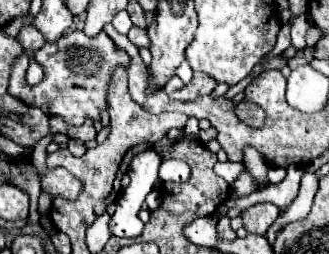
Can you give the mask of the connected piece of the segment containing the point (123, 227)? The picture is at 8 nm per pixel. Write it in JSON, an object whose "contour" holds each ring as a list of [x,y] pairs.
{"contour":[[[141,151],[133,157],[127,175],[131,183],[119,193],[117,211],[111,217],[111,235],[115,237],[137,237],[143,231],[143,223],[137,217],[145,197],[157,181],[161,155],[157,151]]]}

